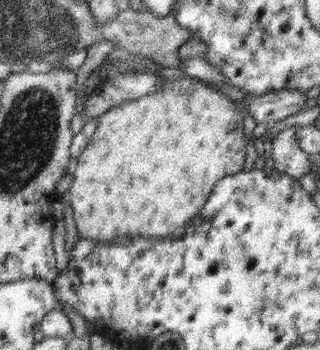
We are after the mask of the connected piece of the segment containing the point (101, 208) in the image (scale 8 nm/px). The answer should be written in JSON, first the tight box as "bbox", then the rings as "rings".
{"bbox":[66,78,245,242],"rings":[[[177,78],[167,80],[164,86],[155,93],[144,95],[130,102],[123,102],[98,116],[96,130],[89,138],[89,143],[77,158],[77,163],[72,167],[73,183],[67,190],[66,201],[73,209],[74,220],[81,238],[96,242],[108,242],[117,236],[145,236],[158,238],[165,236],[179,237],[185,233],[188,221],[199,213],[205,205],[213,186],[222,177],[232,176],[243,171],[245,166],[245,135],[243,134],[244,113],[235,105],[235,102],[223,94],[217,87],[208,85],[196,78]]]}

